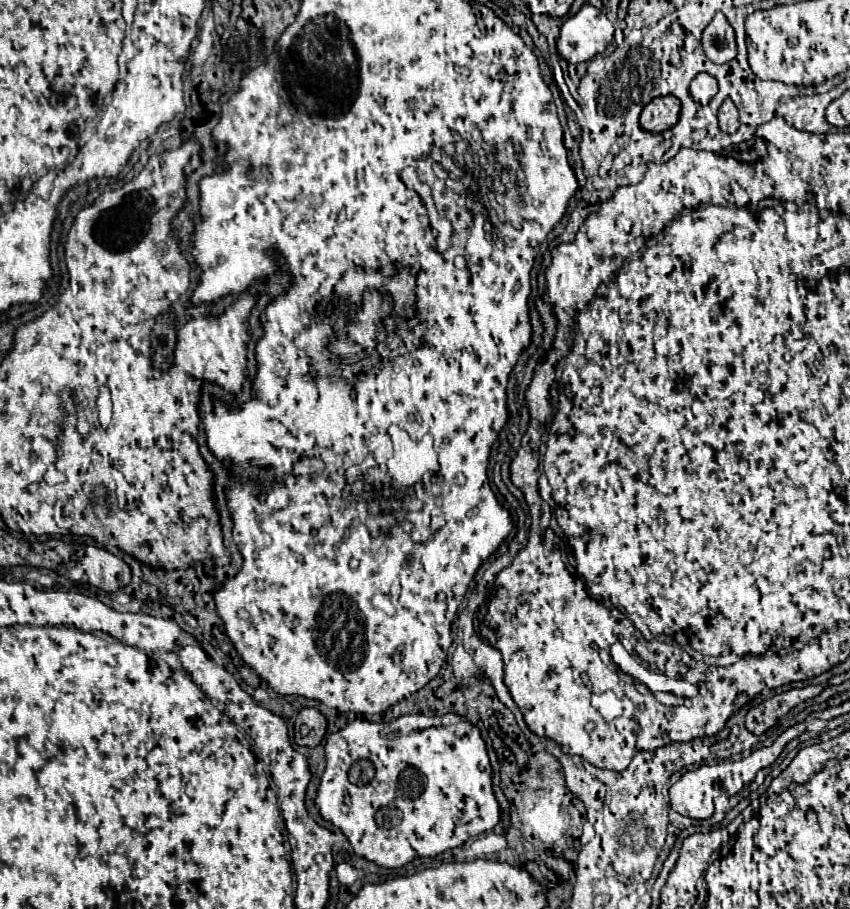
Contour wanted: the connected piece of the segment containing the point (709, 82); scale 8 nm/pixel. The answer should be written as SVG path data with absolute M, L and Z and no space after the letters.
M698 74L690 84L690 96L698 104L708 104L716 96L716 92L718 92L718 84L708 74Z

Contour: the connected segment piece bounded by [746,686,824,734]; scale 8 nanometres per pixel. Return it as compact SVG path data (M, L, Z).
M806 686L802 690L792 688L788 692L776 694L774 698L754 706L748 710L746 714L746 728L752 734L764 734L768 728L772 728L780 718L784 718L794 706L798 706L800 702L818 696L824 690L824 686Z

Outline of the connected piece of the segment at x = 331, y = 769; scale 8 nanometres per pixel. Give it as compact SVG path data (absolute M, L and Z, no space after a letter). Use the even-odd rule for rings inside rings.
M410 714L410 716L400 716L400 718L386 722L386 724L384 722L374 724L374 722L366 722L366 720L354 720L346 728L330 734L326 740L326 770L324 770L322 782L318 786L316 808L320 810L324 820L332 822L336 828L340 828L344 832L344 836L348 838L348 842L352 844L352 848L358 856L364 856L366 860L372 860L384 868L400 868L414 858L442 854L450 848L464 844L470 836L478 836L486 830L492 830L500 820L500 806L498 806L496 796L492 792L492 768L490 768L486 744L480 736L480 730L474 724L470 724L466 718L460 718L456 714L446 714L440 718L438 716L424 716L424 714Z

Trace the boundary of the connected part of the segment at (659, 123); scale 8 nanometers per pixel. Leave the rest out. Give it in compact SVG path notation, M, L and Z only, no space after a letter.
M662 96L654 98L640 114L640 126L646 132L660 134L664 130L670 130L678 122L680 114L680 100L674 96Z

